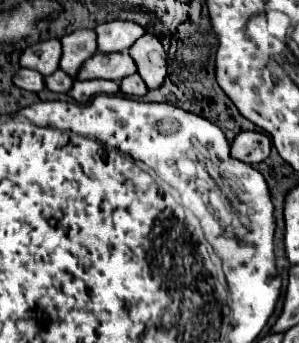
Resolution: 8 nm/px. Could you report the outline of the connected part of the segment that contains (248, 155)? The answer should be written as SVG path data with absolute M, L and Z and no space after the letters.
M256 131L238 133L230 143L230 153L242 163L262 163L270 155L270 139L266 133Z

